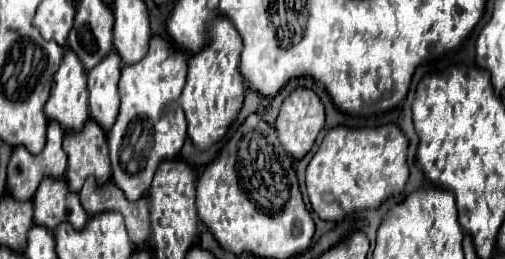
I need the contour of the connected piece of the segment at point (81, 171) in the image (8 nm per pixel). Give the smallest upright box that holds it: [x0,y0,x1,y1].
[62,118,110,192]

